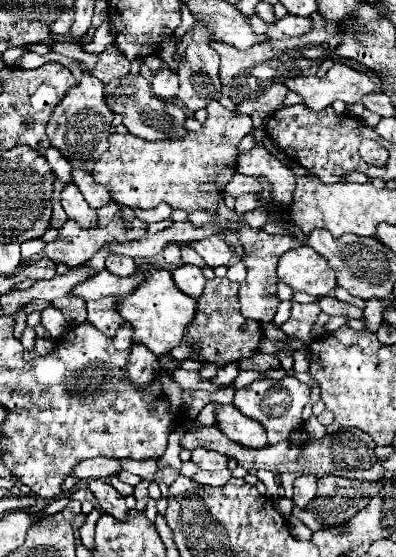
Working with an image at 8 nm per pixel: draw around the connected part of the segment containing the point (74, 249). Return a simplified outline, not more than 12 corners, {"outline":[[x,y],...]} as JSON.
{"outline":[[118,202],[98,208],[96,228],[72,220],[44,252],[54,264],[86,264],[112,242],[142,238],[148,224]]}

